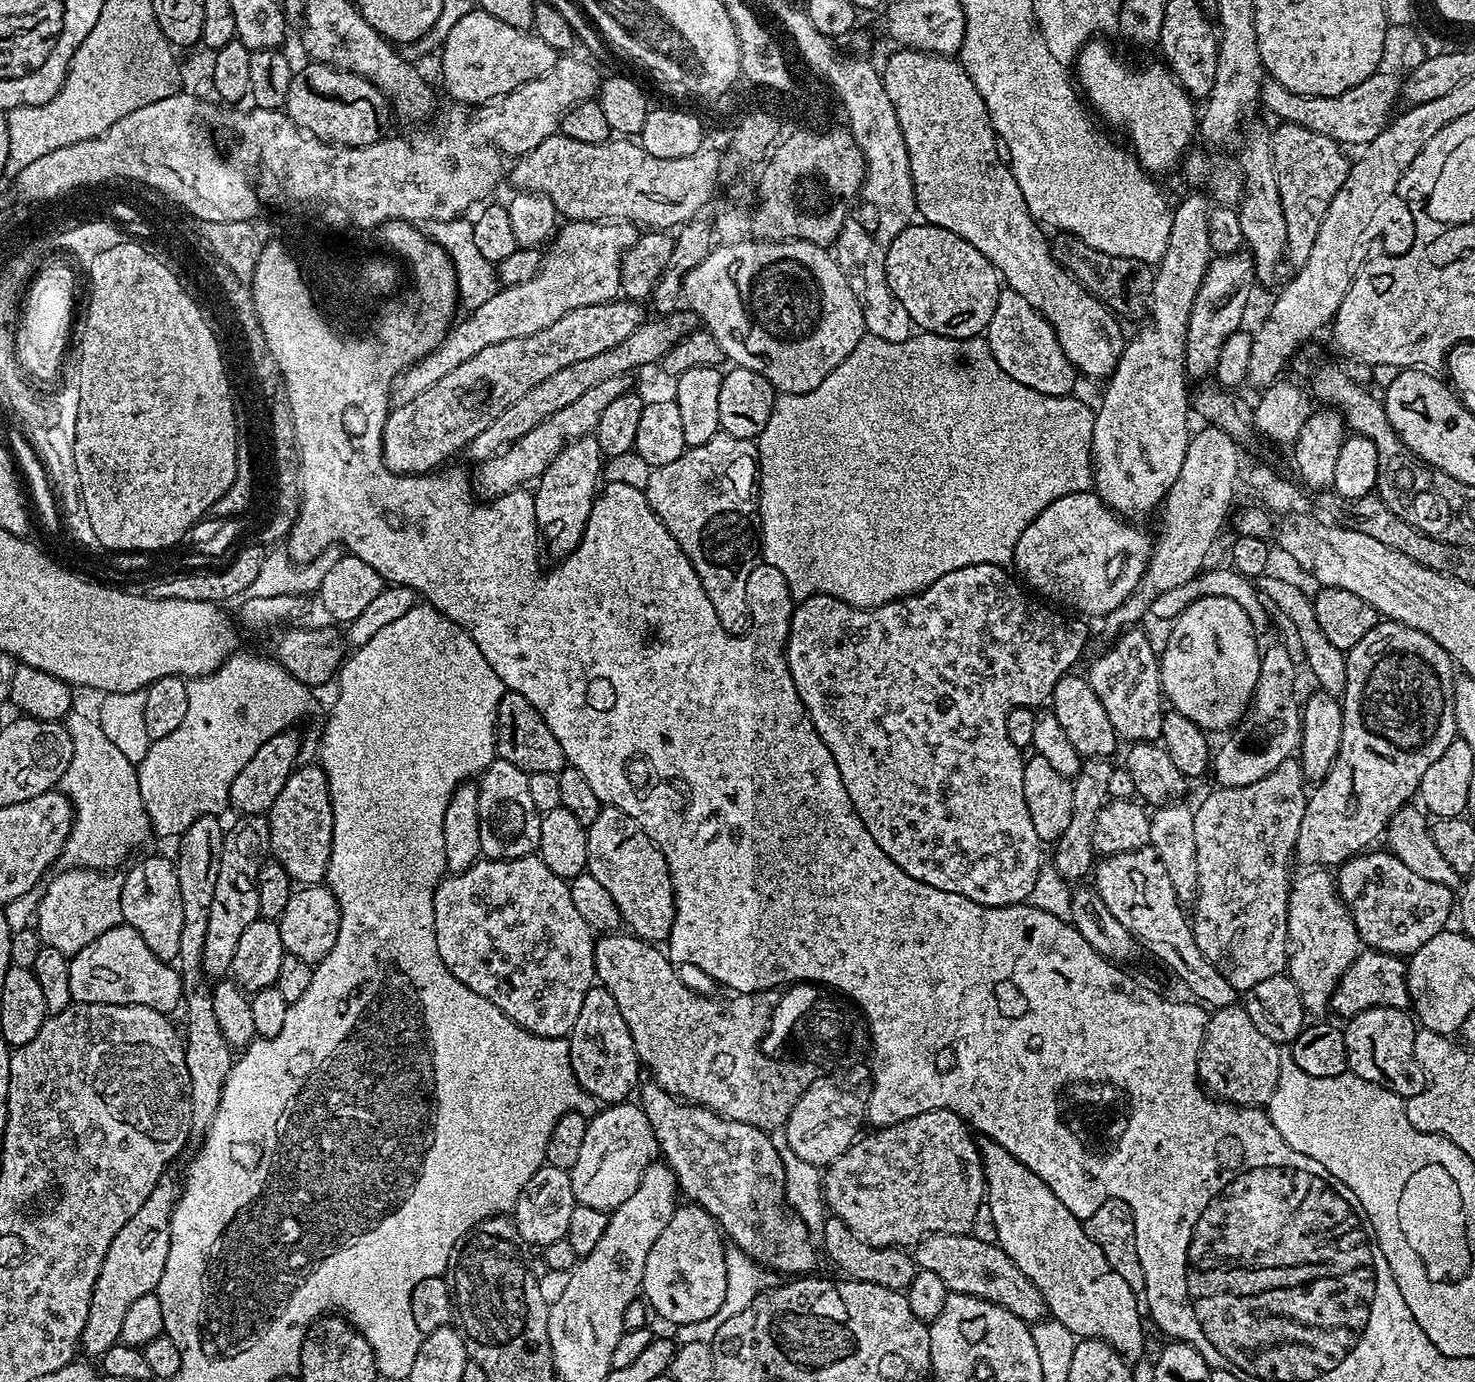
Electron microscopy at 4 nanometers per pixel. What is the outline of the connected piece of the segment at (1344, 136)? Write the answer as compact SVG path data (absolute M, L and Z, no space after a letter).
M1377 70L1370 78L1358 82L1358 86L1350 86L1341 96L1311 96L1298 94L1274 77L1265 75L1260 82L1259 103L1277 121L1302 126L1306 130L1314 130L1314 134L1322 134L1335 140L1341 146L1357 144L1363 146L1378 138L1378 134L1390 123L1396 104L1402 96L1402 80L1398 75L1391 76L1385 70Z

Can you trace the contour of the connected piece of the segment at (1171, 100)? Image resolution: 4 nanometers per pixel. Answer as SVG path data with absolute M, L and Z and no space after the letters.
M1103 39L1089 40L1074 61L1079 91L1086 97L1087 103L1093 109L1096 107L1110 123L1128 131L1132 139L1131 151L1145 172L1170 171L1175 164L1177 167L1181 163L1189 147L1187 144L1192 140L1192 132L1194 136L1198 128L1198 112L1192 109L1192 97L1163 63L1131 68L1122 57L1112 53L1110 45L1100 40Z

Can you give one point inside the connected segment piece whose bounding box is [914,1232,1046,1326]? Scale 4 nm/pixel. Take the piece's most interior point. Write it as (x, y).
(967, 1264)

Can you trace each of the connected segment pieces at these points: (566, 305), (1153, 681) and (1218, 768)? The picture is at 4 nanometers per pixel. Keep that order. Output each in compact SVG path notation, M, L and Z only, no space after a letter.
M574 220L565 223L555 233L547 249L549 252L543 253L540 268L532 278L513 288L501 287L482 306L469 311L464 316L465 320L457 319L448 337L426 358L413 364L407 372L397 375L392 384L391 407L414 402L422 390L430 390L430 386L450 374L450 370L462 366L466 358L474 358L474 354L486 350L486 346L494 346L494 342L510 342L510 338L538 334L538 330L554 326L562 314L570 314L570 310L578 310L578 306L606 304L617 299L621 295L622 258L626 250L634 246L637 235L637 225L627 222Z
M1133 626L1120 636L1086 671L1088 685L1098 694L1098 702L1110 718L1117 737L1127 742L1156 742L1162 734L1166 700L1160 686L1160 661L1148 636Z
M1280 644L1265 647L1260 654L1256 692L1246 723L1239 729L1240 737L1215 749L1210 765L1210 776L1217 780L1215 783L1221 788L1250 786L1250 782L1266 778L1280 763L1293 759L1300 746L1301 707L1301 701L1296 701L1296 664L1291 654Z

